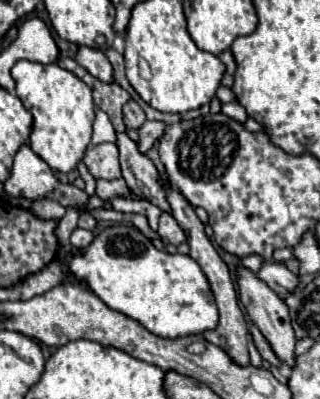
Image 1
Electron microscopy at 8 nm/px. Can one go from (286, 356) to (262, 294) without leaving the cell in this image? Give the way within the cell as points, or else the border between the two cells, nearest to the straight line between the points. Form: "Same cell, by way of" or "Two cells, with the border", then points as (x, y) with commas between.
Same cell, by way of (262, 313)

